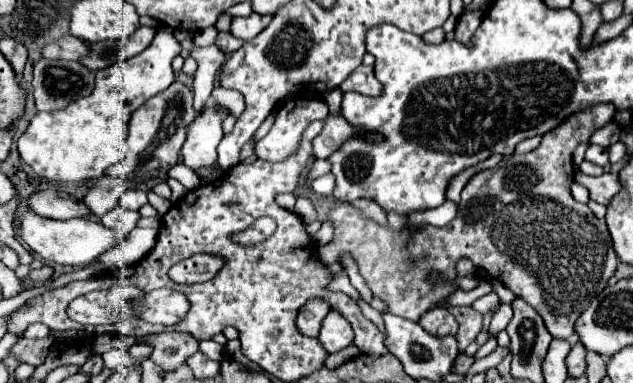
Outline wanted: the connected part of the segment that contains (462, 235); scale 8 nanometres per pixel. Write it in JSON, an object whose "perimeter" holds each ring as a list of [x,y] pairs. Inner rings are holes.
{"perimeter":[[[597,104],[577,112],[553,132],[547,132],[537,150],[521,156],[513,154],[503,166],[475,174],[461,192],[455,220],[443,228],[381,228],[351,204],[337,206],[327,216],[335,224],[333,240],[319,248],[319,254],[325,264],[335,264],[341,262],[341,252],[349,250],[371,292],[387,304],[387,312],[413,322],[433,306],[445,304],[447,296],[457,290],[453,284],[457,262],[469,258],[517,298],[533,306],[549,334],[563,340],[563,336],[573,334],[577,316],[607,286],[617,268],[617,254],[605,220],[599,220],[587,204],[579,204],[569,190],[573,182],[573,150],[579,144],[589,144],[593,132],[609,124],[613,116],[613,104]],[[509,204],[511,212],[503,212]],[[433,272],[441,276],[437,282],[429,280]]]}

